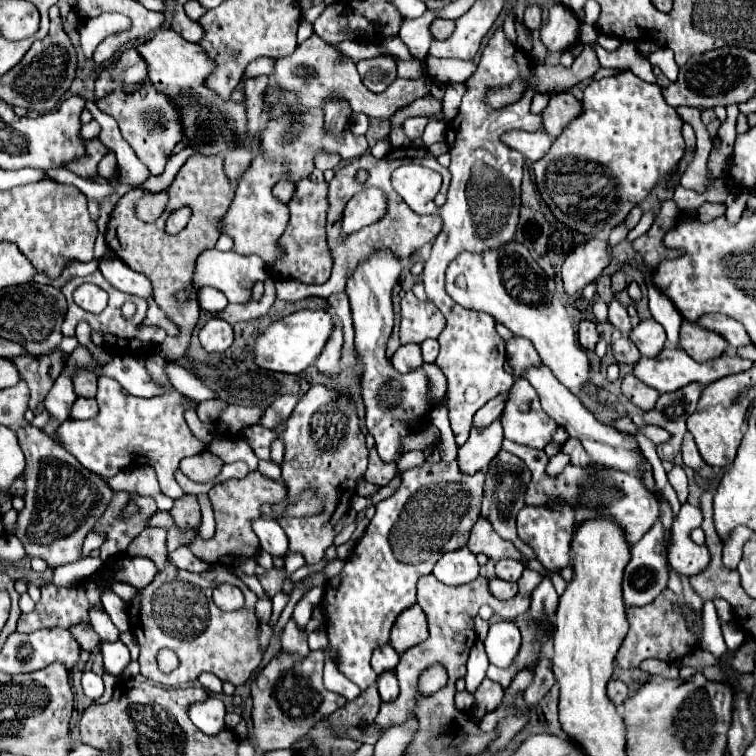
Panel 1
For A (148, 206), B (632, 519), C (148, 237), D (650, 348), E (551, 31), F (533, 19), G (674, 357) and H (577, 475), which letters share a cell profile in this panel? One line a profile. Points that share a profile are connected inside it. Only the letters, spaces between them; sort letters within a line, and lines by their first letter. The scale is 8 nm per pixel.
A
B H
C
D
E
F
G

